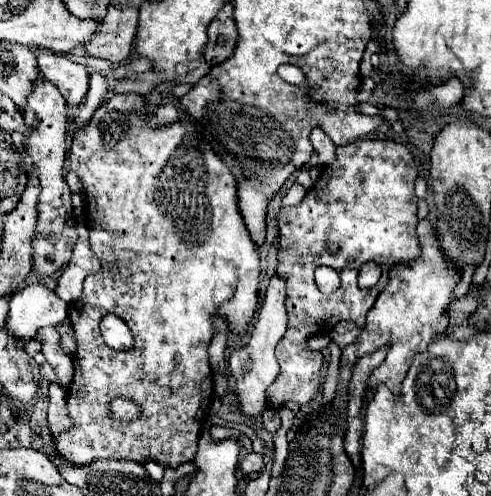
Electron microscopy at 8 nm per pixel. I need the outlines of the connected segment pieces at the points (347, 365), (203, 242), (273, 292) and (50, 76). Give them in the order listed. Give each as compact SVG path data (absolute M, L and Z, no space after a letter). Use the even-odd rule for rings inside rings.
M420 220L418 224L418 238L422 254L412 260L410 264L398 264L390 268L390 282L386 284L384 292L380 292L376 304L366 316L366 326L362 334L356 338L354 344L342 348L340 356L340 376L338 376L338 390L336 390L336 404L344 404L344 396L348 396L348 380L352 376L352 364L360 360L364 354L372 354L382 346L390 346L386 360L378 366L372 376L368 378L368 396L364 402L370 402L372 392L378 384L386 384L394 396L400 396L402 380L412 364L412 358L428 348L428 344L446 330L448 316L446 306L450 304L452 290L460 282L460 272L446 260L440 250L440 242L436 238L436 230L428 220Z
M116 94L116 96L112 96L94 112L90 122L74 134L72 148L68 154L68 168L72 172L76 172L84 184L84 190L82 190L84 212L86 212L86 220L92 228L90 230L90 246L92 246L92 252L96 254L96 258L102 262L102 268L84 280L84 290L80 294L80 300L76 300L68 306L68 320L72 324L74 340L76 340L76 356L74 356L76 374L74 374L74 384L68 390L66 406L68 406L68 414L70 414L74 424L68 432L54 436L54 444L56 444L56 454L62 456L64 460L76 464L76 466L92 464L94 460L100 460L100 458L118 458L118 460L136 460L136 462L154 460L154 462L168 466L168 468L176 468L184 462L190 462L192 456L196 454L196 444L198 444L200 432L208 420L208 412L210 412L208 406L214 398L214 390L212 390L214 382L212 382L210 364L208 364L208 344L214 336L212 318L220 316L226 324L232 324L232 332L236 336L242 336L248 330L248 324L254 318L254 312L258 306L258 282L260 282L258 248L256 248L256 244L252 244L250 234L244 230L244 226L232 226L232 224L244 224L240 210L238 210L238 204L236 204L236 178L230 174L226 164L212 150L198 150L200 136L192 134L190 122L174 122L166 128L152 128L152 124L142 114L138 114L140 108L144 108L144 96L140 96L140 94ZM106 314L116 314L118 318L122 318L128 324L128 328L132 330L132 336L134 336L132 350L118 352L118 350L112 350L110 346L104 344L104 340L100 338L100 326L98 324L100 324L102 316L106 316ZM116 396L136 400L142 406L144 416L136 422L130 422L130 424L110 420L108 412L104 408Z
M278 276L270 278L268 284L268 292L264 298L264 304L258 312L258 322L254 324L254 332L246 344L246 348L238 348L232 352L228 364L230 364L230 376L234 378L234 392L238 394L238 406L240 412L246 418L256 418L260 416L260 412L266 408L266 400L264 400L264 392L266 388L276 380L278 376L278 362L274 356L274 348L280 342L280 338L286 332L286 324L288 324L288 316L286 316L286 306L284 306L284 298L286 298L286 282Z
M36 50L36 58L42 76L60 90L66 104L76 106L84 100L90 78L90 72L84 66L56 56L48 50Z

